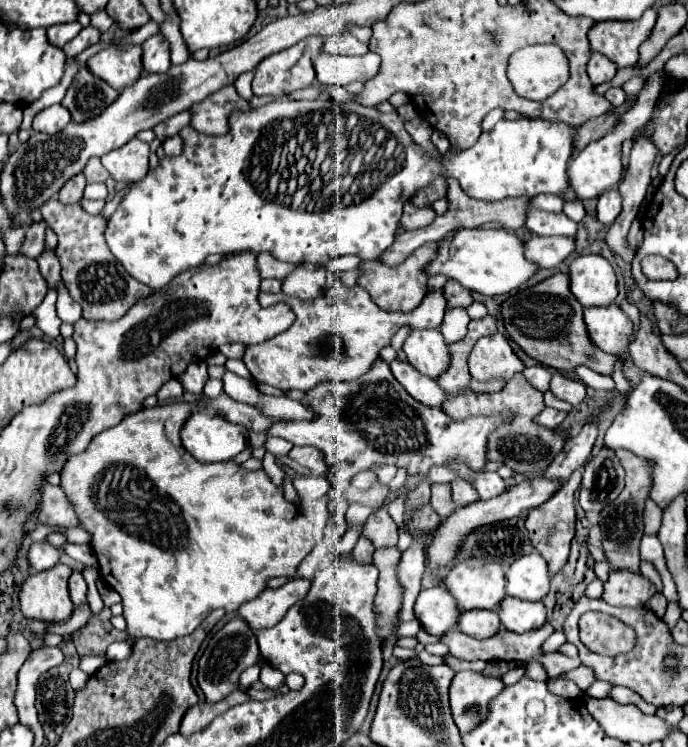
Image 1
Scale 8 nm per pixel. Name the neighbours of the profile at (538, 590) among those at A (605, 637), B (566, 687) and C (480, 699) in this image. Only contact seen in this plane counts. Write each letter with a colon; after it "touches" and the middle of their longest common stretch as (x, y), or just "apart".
A: apart
B: apart
C: apart

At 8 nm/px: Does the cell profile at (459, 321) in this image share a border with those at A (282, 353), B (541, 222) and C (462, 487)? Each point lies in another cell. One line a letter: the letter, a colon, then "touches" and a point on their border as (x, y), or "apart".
A: touches (442, 318)
B: apart
C: apart

